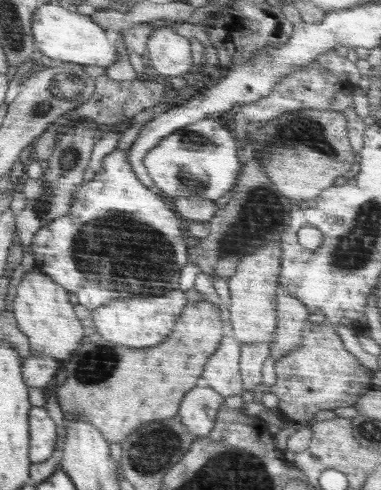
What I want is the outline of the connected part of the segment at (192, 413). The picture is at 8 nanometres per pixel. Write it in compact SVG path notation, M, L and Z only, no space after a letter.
M195 386L181 403L178 418L197 438L206 436L214 426L215 416L224 404L224 397L212 387Z

